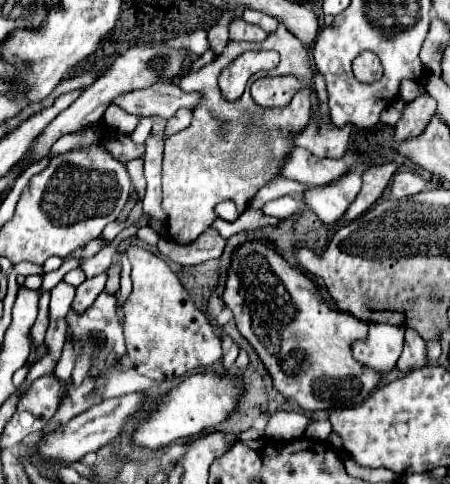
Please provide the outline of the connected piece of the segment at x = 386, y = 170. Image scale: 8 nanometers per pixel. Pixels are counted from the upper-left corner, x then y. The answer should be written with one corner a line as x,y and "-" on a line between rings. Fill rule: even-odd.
386,163
382,167
370,167
362,175
362,191
358,193
358,197
354,199
354,203
348,207
348,211
344,213
342,221
350,223
356,217
360,217
364,211
368,211
370,205
376,203
376,199
380,199
380,195
388,187
388,183
390,183
396,167
398,167
396,163

